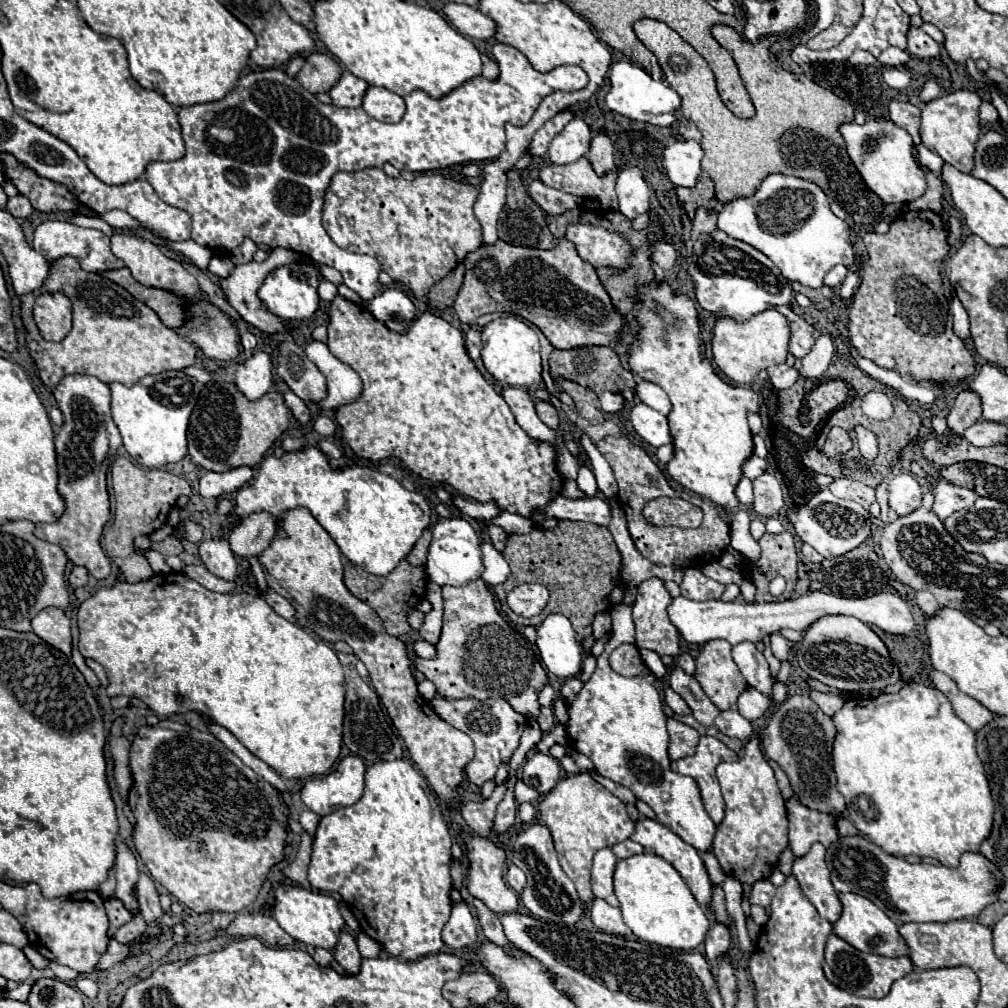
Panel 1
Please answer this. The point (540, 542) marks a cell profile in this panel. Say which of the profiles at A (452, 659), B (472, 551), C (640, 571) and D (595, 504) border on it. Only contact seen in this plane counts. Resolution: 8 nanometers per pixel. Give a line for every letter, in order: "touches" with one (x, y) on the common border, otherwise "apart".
A: touches (503, 613)
B: apart
C: touches (619, 553)
D: touches (584, 522)

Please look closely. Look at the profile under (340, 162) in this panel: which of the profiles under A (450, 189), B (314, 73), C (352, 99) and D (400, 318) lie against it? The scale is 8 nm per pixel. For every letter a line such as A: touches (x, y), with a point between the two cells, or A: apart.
A: touches (325, 228)
B: touches (304, 87)
C: touches (344, 107)
D: touches (374, 296)

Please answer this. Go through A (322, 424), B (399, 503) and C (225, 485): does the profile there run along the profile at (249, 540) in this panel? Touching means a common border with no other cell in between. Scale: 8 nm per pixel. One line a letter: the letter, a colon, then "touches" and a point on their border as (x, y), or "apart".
A: apart
B: touches (260, 511)
C: apart

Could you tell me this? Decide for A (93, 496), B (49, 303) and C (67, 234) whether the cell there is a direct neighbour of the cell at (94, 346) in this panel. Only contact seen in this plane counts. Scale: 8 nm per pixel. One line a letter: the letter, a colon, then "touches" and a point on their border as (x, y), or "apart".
A: touches (80, 373)
B: touches (65, 336)
C: touches (78, 262)

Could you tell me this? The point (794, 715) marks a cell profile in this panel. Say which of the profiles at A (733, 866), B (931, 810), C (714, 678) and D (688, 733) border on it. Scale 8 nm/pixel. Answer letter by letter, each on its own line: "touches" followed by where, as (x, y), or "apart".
A: touches (762, 748)
B: touches (833, 768)
C: apart
D: apart

